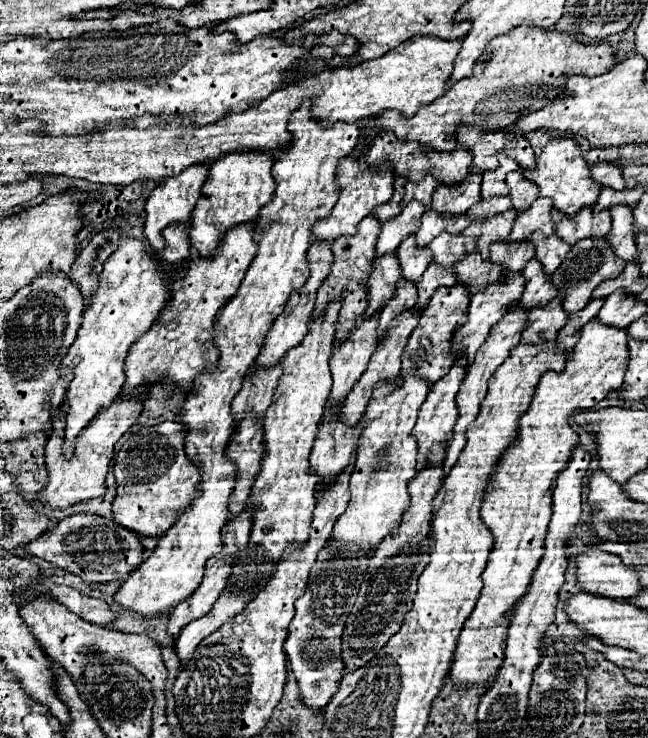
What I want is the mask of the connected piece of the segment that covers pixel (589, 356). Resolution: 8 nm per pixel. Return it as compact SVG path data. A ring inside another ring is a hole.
M590 320L580 330L580 338L572 352L566 354L564 370L548 370L540 378L528 410L520 416L518 434L500 456L480 508L482 522L494 536L494 546L488 566L482 572L484 588L470 618L464 622L448 674L456 688L486 686L496 670L500 670L504 662L504 632L508 626L504 612L520 600L524 590L528 590L528 582L544 554L544 534L552 514L554 480L558 472L566 468L572 446L578 444L578 434L572 430L568 418L576 410L594 408L610 390L618 390L624 380L626 360L626 330L608 328L606 324Z

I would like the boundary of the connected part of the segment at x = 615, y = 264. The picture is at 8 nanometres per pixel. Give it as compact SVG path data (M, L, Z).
M586 238L586 240L580 240L576 246L572 246L572 250L566 254L564 262L560 264L560 268L552 274L554 286L558 288L560 294L564 294L564 300L562 300L564 310L568 314L574 314L574 312L582 310L590 302L590 296L592 296L594 288L598 284L602 284L604 280L608 280L608 278L616 278L624 270L624 266L626 266L624 260L614 256L608 238Z

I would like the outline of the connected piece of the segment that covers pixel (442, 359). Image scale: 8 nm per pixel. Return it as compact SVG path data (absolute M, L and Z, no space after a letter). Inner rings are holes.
M460 284L436 290L436 294L432 296L430 304L424 308L418 326L410 334L408 344L402 352L402 376L418 376L426 380L430 386L434 386L440 378L448 374L448 370L454 366L454 358L450 354L450 338L456 326L466 322L468 302L470 302L468 290Z

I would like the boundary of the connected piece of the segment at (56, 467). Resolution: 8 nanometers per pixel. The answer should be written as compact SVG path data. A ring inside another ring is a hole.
M130 394L126 398L118 398L116 402L112 402L110 408L100 410L96 414L96 418L78 434L78 438L74 442L74 456L72 458L64 458L62 452L58 450L60 444L62 444L62 434L58 434L60 430L52 432L52 436L48 438L50 442L46 444L48 482L36 494L36 500L46 508L64 510L64 508L74 506L78 502L86 502L86 500L104 496L108 492L106 476L108 476L108 466L110 466L110 460L112 460L112 454L114 454L114 444L122 438L122 434L130 426L136 424L140 412L142 412L142 406L136 400L136 394ZM54 434L58 434L58 436L54 436ZM52 440L60 440L60 442L52 442ZM52 448L56 448L56 450L52 450Z

